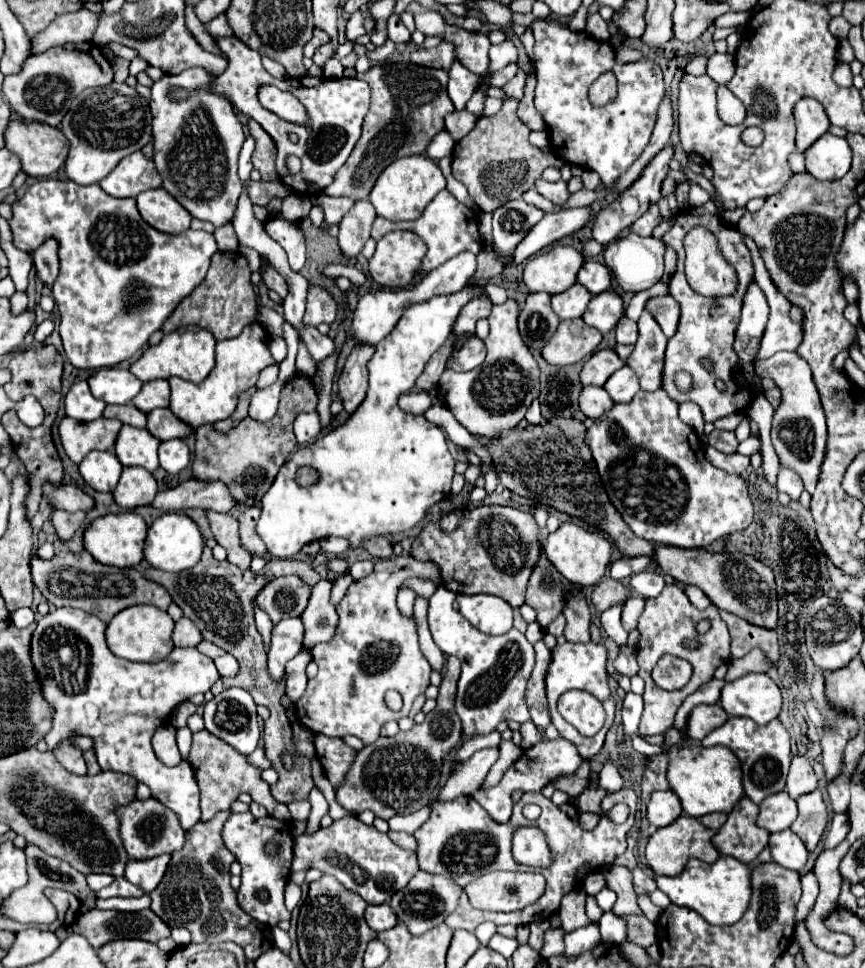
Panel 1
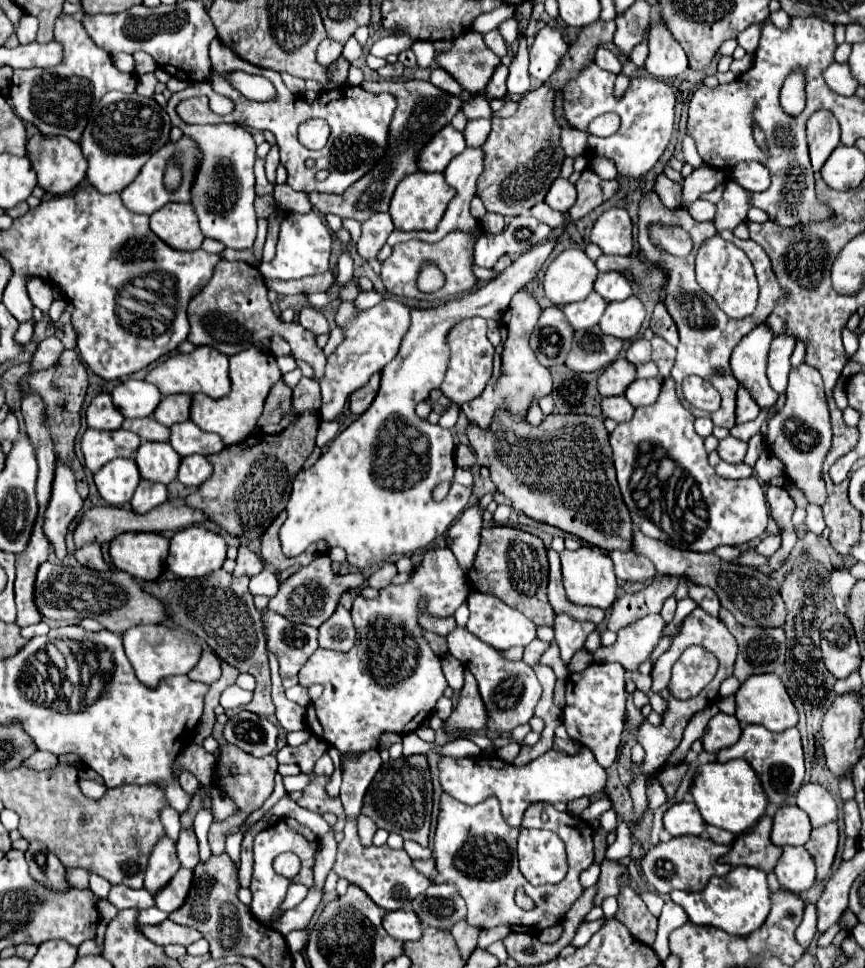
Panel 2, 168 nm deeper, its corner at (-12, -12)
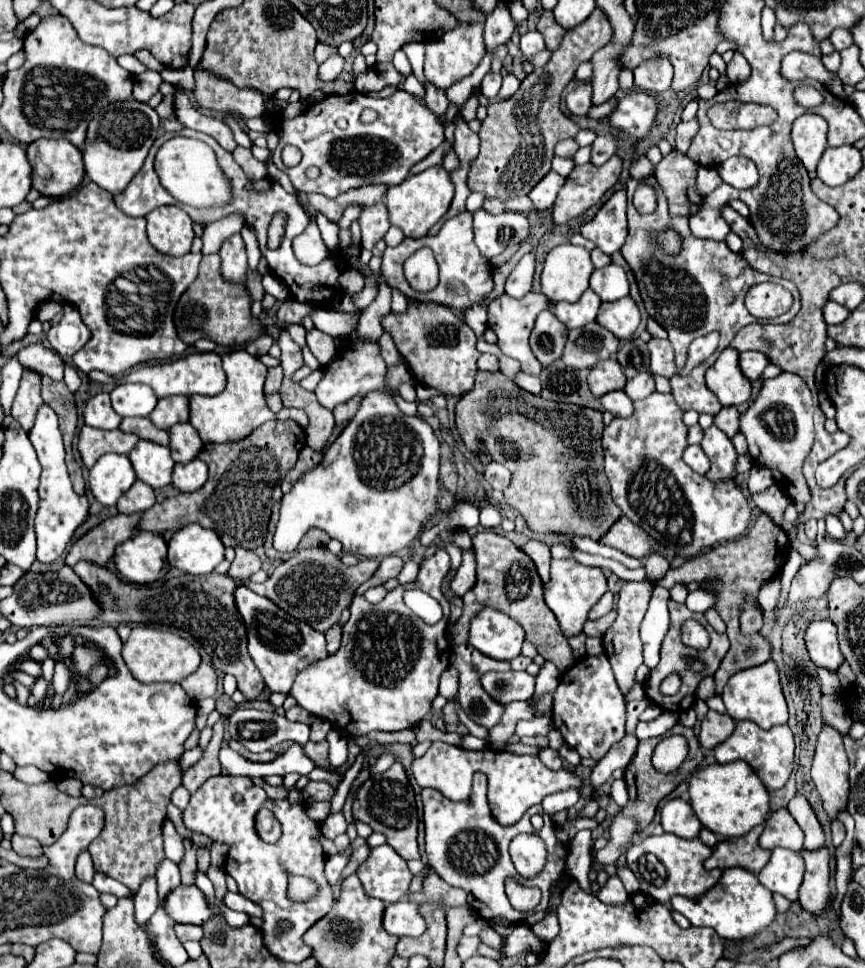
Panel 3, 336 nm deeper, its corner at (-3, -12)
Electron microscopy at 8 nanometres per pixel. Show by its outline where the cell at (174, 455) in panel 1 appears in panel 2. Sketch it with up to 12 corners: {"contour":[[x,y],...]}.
{"contour":[[198,454],[182,458],[178,480],[200,486],[212,464]]}

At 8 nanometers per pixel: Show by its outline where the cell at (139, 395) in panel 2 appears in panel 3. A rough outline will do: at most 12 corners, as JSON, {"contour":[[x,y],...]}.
{"contour":[[119,384],[119,416],[149,416],[157,396],[145,384]]}

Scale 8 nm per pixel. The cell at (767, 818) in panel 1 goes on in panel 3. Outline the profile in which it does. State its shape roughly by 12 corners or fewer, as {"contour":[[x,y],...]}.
{"contour":[[785,808],[771,812],[759,844],[801,850],[803,832]]}

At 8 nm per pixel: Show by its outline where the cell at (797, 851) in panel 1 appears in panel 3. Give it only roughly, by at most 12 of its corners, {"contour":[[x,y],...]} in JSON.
{"contour":[[775,848],[757,876],[767,890],[797,900],[805,864],[799,852]]}

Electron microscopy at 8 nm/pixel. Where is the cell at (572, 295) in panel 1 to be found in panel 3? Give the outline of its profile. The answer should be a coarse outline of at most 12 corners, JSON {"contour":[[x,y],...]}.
{"contour":[[585,290],[577,302],[557,302],[555,316],[571,330],[595,320],[601,300]]}

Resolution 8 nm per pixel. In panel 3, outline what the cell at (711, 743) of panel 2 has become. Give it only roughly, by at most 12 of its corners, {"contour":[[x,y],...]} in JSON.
{"contour":[[709,710],[699,742],[713,750],[735,730],[735,720]]}

